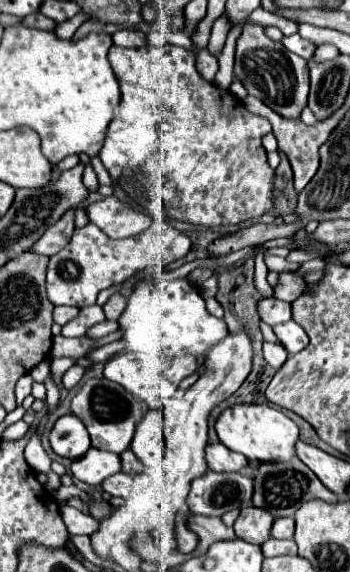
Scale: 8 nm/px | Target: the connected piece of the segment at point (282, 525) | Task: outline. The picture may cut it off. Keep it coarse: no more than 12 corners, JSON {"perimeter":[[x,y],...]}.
{"perimeter":[[275,519],[271,537],[293,539],[295,519]]}

